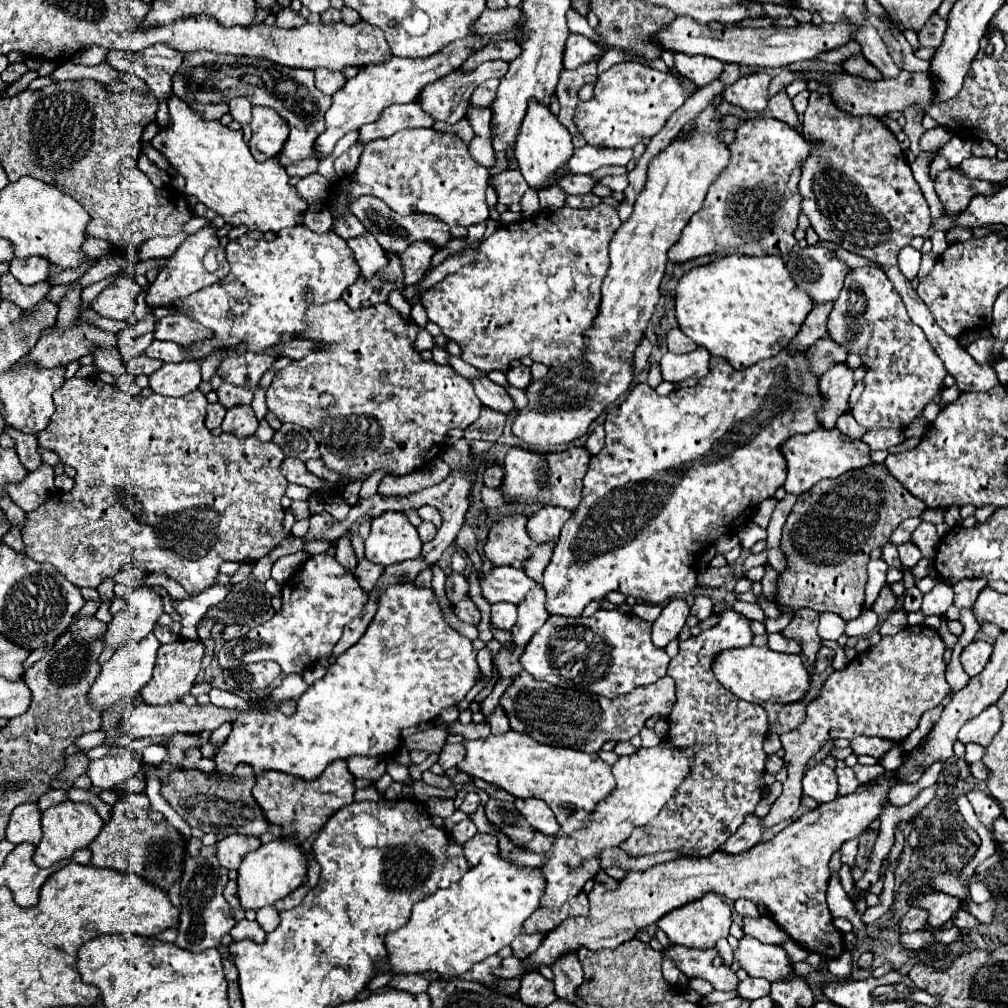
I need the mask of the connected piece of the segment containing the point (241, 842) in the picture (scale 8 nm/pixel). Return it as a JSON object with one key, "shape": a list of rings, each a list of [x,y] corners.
{"shape":[[[227,835],[221,841],[215,843],[215,857],[219,859],[221,867],[227,869],[237,869],[241,859],[249,853],[255,851],[261,845],[257,837],[247,837],[247,835]]]}

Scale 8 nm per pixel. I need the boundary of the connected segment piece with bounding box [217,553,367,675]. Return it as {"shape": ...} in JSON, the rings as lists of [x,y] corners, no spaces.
{"shape":[[[327,553],[311,555],[297,575],[283,585],[283,609],[263,625],[253,627],[243,639],[225,641],[217,653],[221,669],[231,669],[243,663],[275,661],[283,673],[303,673],[311,663],[331,655],[343,627],[357,617],[367,603],[367,593],[357,583],[353,571],[347,571]]]}

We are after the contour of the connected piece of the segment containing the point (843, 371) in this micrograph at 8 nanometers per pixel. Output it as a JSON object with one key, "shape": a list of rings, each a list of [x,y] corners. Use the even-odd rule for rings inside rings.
{"shape":[[[843,363],[833,365],[821,379],[819,389],[823,397],[821,411],[817,411],[817,421],[825,429],[833,429],[837,417],[847,411],[849,393],[853,389],[853,371],[847,369]]]}

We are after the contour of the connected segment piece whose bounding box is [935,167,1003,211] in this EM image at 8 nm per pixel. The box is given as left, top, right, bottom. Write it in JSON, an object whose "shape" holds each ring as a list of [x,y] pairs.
{"shape":[[[949,167],[935,177],[935,191],[943,207],[949,207],[949,211],[961,211],[961,207],[969,205],[969,199],[973,199],[973,195],[991,195],[995,189],[999,191],[1003,187],[989,181],[969,179],[955,167]]]}

